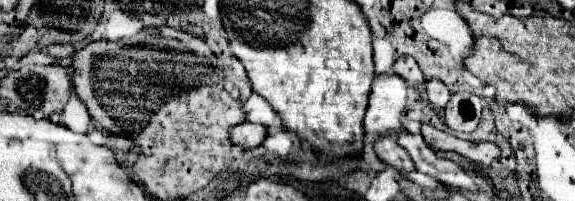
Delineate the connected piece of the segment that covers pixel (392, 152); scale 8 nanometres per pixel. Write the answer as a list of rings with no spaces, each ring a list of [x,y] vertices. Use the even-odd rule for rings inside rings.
[[[380,136],[380,138],[376,138],[376,142],[374,142],[374,152],[376,152],[376,156],[378,156],[384,164],[388,164],[388,166],[392,166],[392,168],[396,168],[396,170],[406,170],[406,172],[414,170],[414,162],[410,160],[408,152],[406,152],[402,146],[398,146],[390,136]]]

